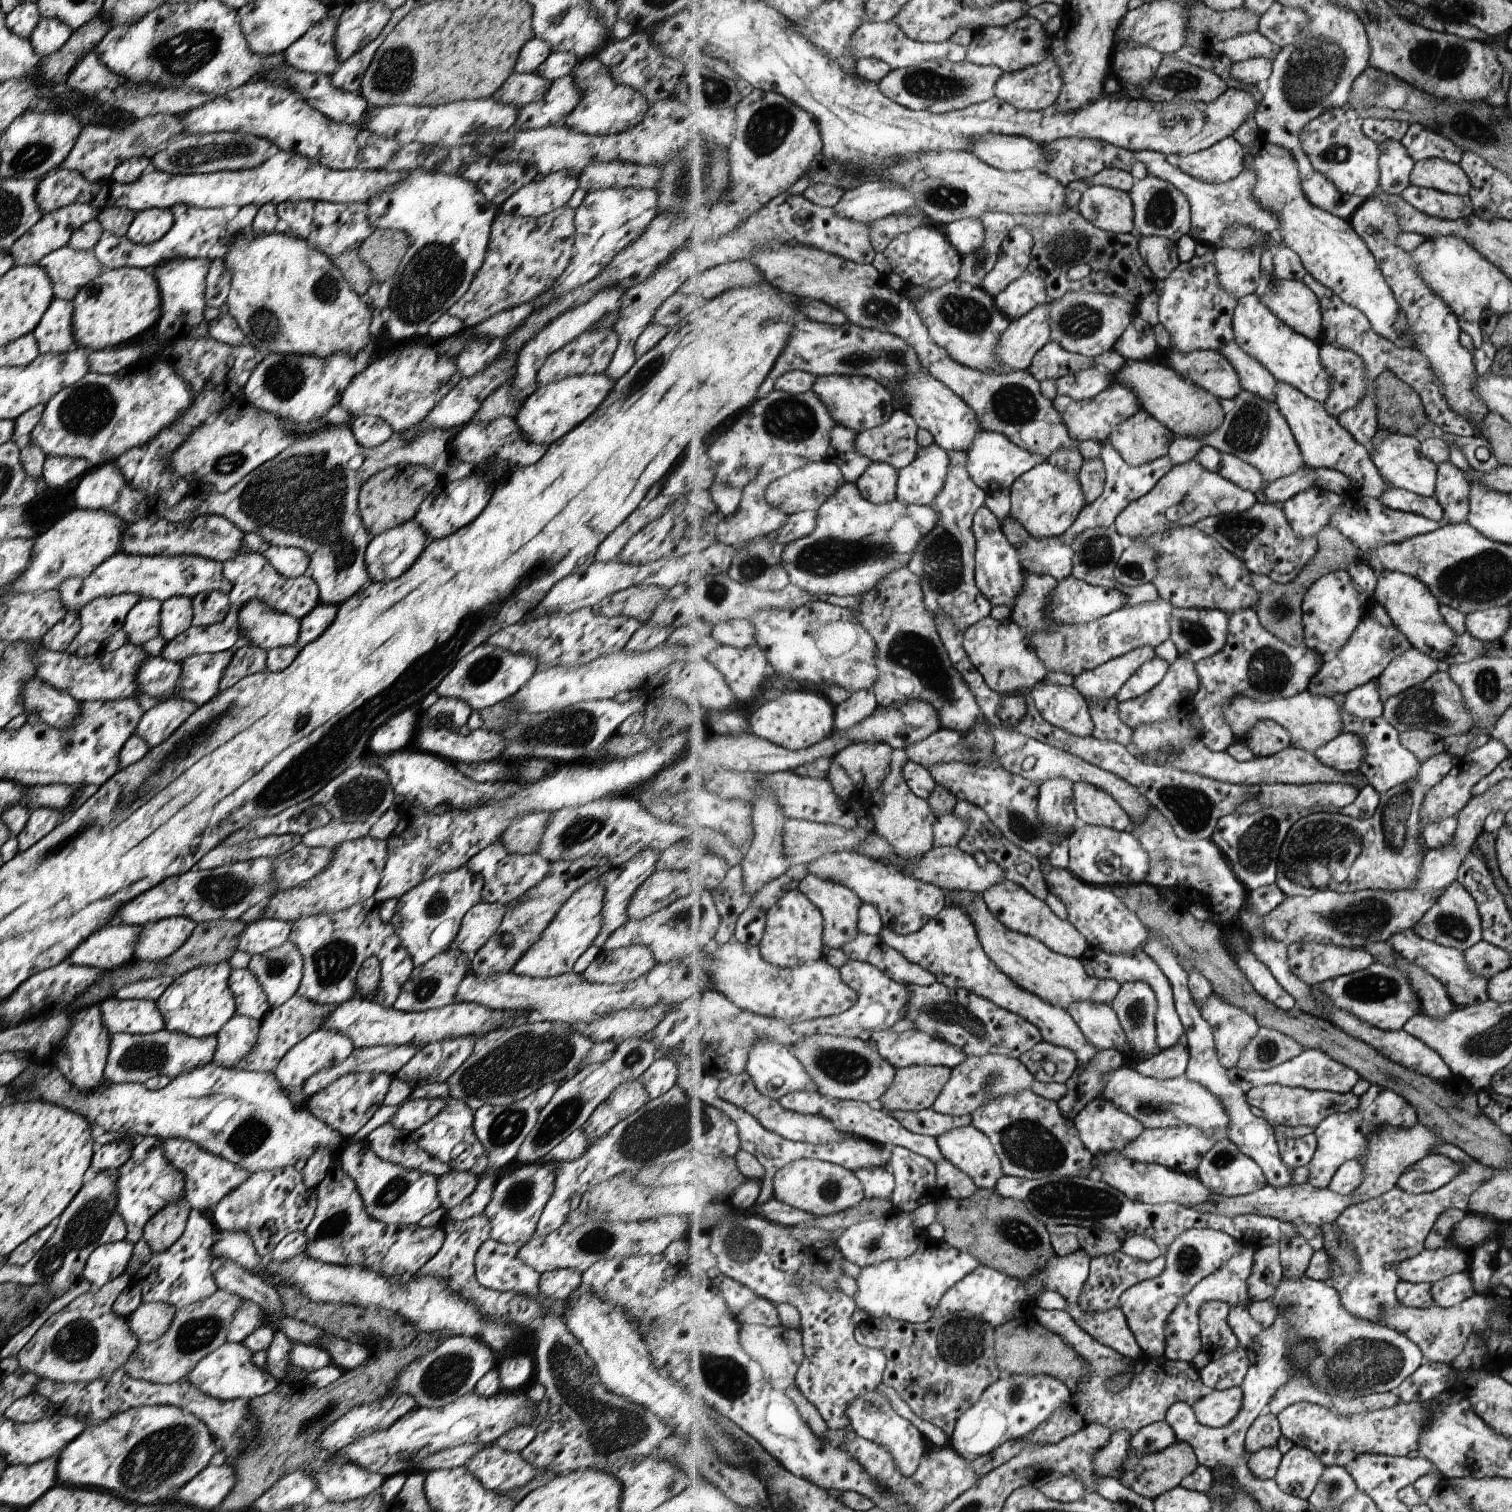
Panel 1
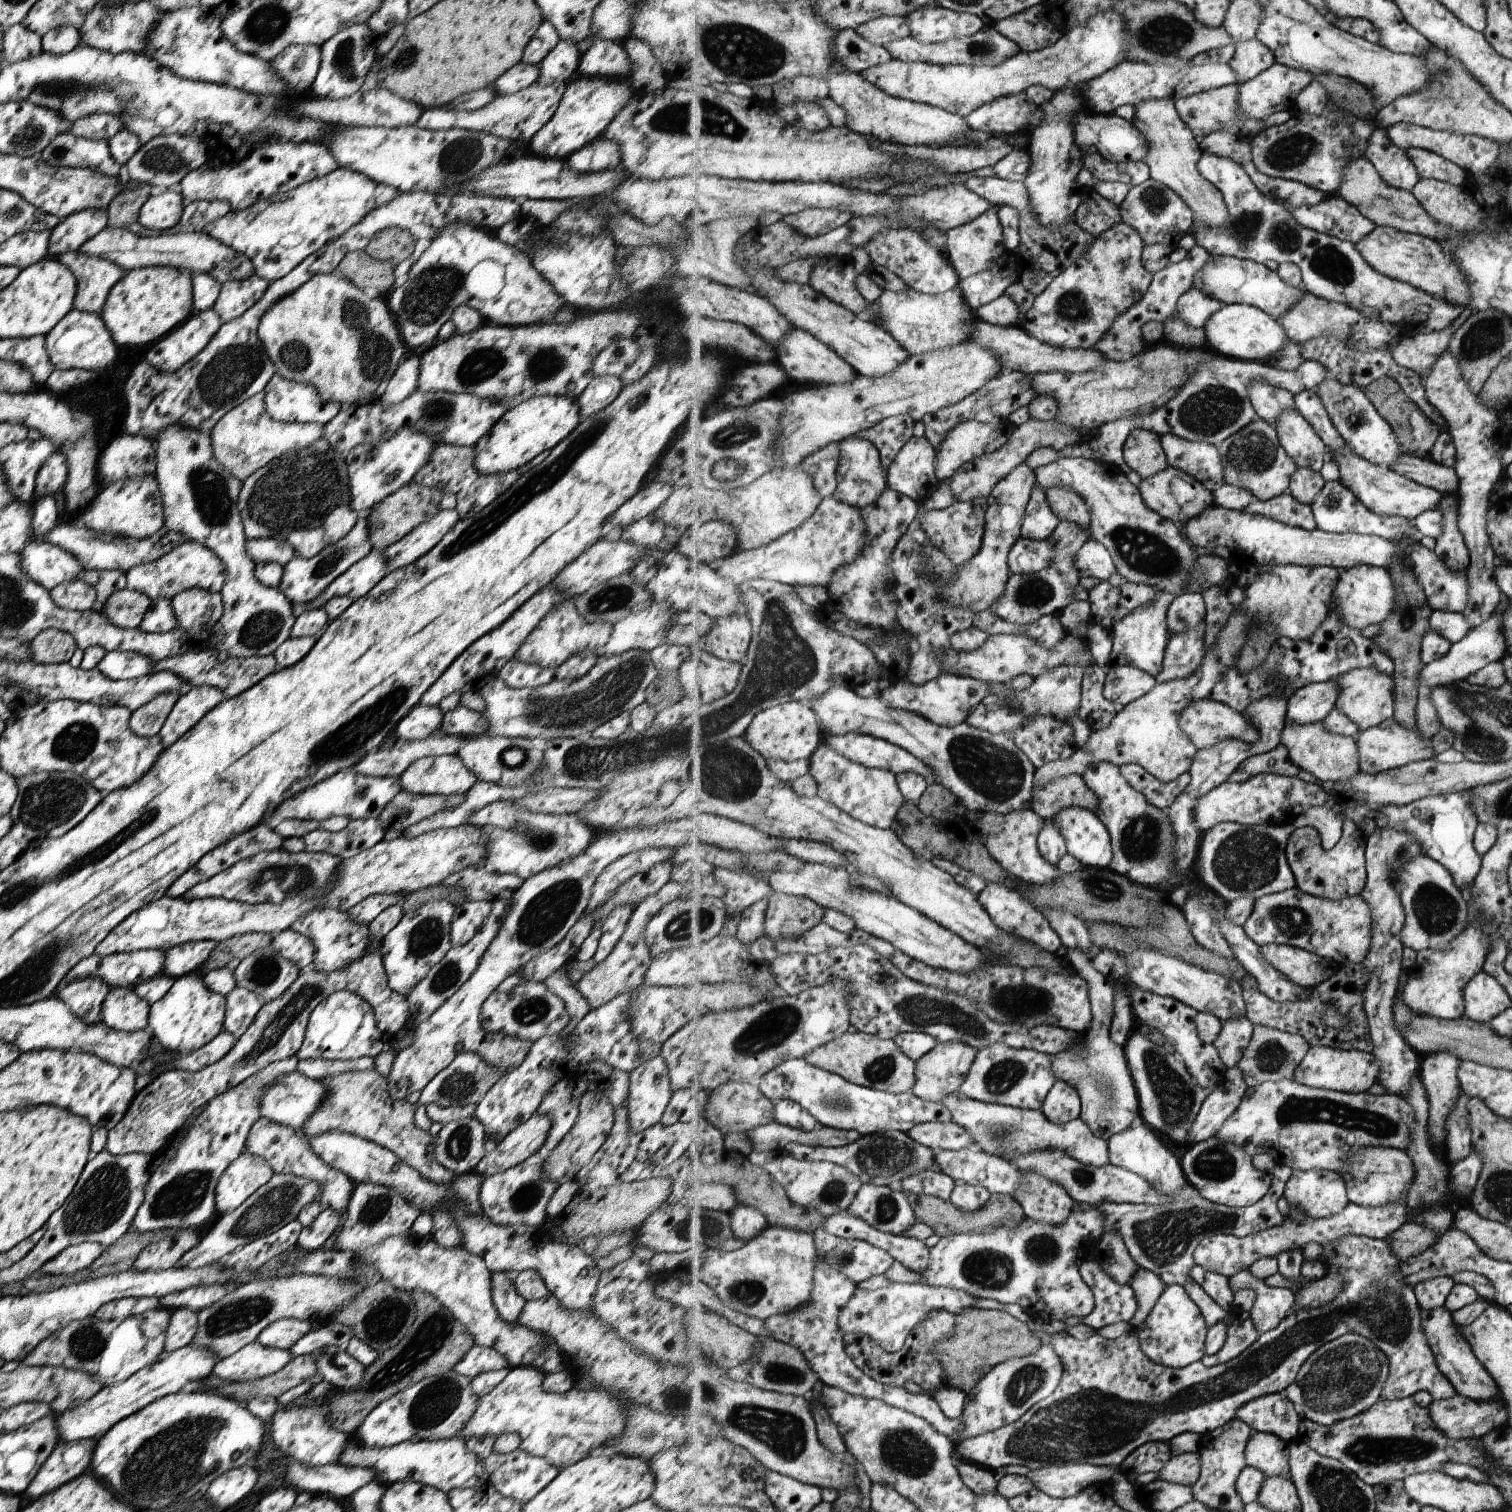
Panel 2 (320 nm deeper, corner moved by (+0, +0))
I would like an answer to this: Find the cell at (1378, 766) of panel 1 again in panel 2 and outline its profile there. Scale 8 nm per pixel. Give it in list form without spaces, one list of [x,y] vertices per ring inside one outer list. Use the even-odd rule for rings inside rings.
[[[1472,790],[1431,795],[1402,807],[1389,805],[1373,816],[1379,829],[1405,831],[1409,836],[1415,837],[1422,846],[1422,854],[1443,863],[1443,866],[1454,875],[1455,884],[1463,890],[1471,887],[1482,872],[1482,855],[1474,845],[1480,822],[1472,807],[1473,799]]]

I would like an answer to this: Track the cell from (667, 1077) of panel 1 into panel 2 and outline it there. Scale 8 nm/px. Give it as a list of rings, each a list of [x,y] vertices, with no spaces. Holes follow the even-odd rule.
[[[659,1054],[643,1061],[628,1075],[627,1124],[632,1133],[640,1133],[659,1122],[673,1092]]]

